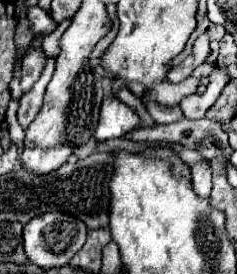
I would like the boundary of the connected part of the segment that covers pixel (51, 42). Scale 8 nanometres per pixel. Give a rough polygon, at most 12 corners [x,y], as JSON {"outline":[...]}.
{"outline":[[67,19],[44,38],[42,49],[46,57],[56,59],[59,41],[71,24]]}

